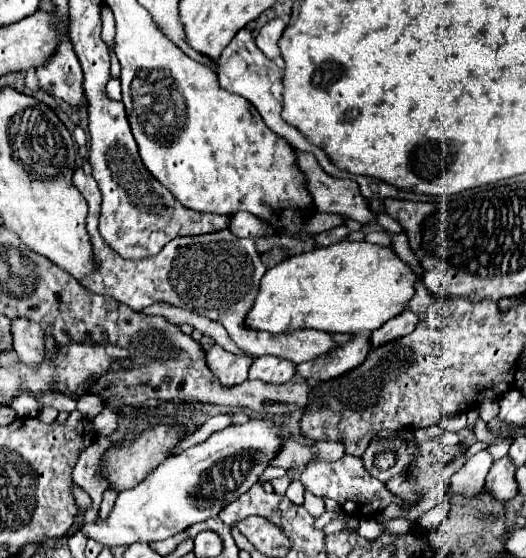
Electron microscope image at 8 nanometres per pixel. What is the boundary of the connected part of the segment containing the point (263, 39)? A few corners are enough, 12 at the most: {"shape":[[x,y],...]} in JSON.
{"shape":[[281,18],[259,30],[255,44],[267,58],[281,56],[277,42],[287,24]]}

